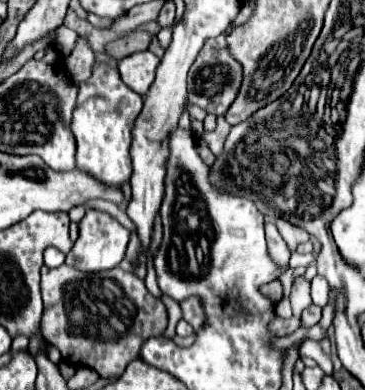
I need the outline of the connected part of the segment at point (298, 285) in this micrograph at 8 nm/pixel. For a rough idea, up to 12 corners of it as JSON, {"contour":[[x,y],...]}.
{"contour":[[295,279],[291,289],[293,315],[311,305],[309,281]]}

